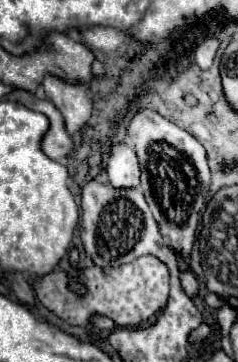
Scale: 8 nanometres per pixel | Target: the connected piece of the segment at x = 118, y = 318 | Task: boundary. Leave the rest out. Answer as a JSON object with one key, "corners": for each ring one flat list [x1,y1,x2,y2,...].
{"corners":[[137,257,135,261,115,269,101,269,91,265,83,271,79,269,79,279,87,287,85,295,79,295,69,287,71,269,55,269,33,281,39,303,65,323,77,327,89,327,93,315,111,317,119,327,135,327,161,311,169,297,169,269,157,257]]}

